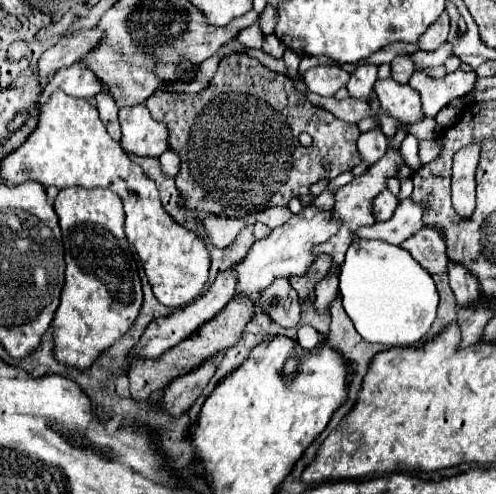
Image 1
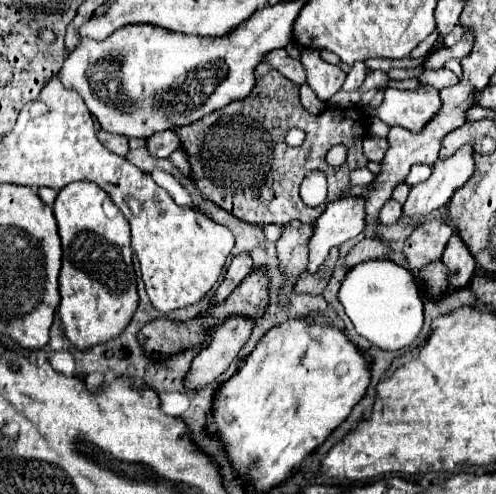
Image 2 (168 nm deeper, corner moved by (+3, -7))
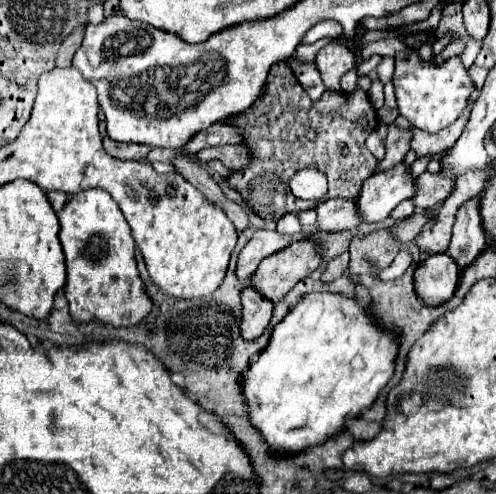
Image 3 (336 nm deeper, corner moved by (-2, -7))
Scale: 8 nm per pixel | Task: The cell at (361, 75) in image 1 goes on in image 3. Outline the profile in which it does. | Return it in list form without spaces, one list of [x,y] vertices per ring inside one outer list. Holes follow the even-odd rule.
[[[352,68],[348,74],[344,74],[344,76],[340,78],[340,88],[342,88],[342,92],[352,92],[352,88],[358,86],[356,80],[358,80],[358,74],[356,74],[356,70]]]

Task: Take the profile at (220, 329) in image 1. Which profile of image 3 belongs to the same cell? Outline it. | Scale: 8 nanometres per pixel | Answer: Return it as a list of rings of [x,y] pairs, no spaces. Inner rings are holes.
[[[310,238],[294,240],[288,248],[264,258],[252,274],[252,284],[272,302],[280,302],[300,280],[322,264],[322,254]]]

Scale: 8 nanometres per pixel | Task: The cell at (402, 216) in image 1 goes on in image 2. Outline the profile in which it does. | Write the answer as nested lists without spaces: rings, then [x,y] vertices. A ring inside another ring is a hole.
[[[461,146],[451,158],[437,160],[433,174],[427,182],[411,188],[407,202],[403,204],[403,216],[419,226],[419,220],[429,216],[433,210],[445,206],[453,196],[455,188],[463,186],[473,174],[473,148]]]

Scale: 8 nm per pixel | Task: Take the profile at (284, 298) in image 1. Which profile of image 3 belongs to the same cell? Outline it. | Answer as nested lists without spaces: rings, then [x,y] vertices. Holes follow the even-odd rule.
[[[336,198],[326,200],[316,206],[318,212],[318,230],[352,230],[362,222],[362,216],[356,206],[356,198]]]

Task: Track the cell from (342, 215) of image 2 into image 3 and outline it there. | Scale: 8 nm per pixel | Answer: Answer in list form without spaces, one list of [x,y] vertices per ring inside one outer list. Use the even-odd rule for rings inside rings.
[[[398,162],[390,170],[372,174],[368,180],[364,180],[358,196],[358,208],[364,216],[364,222],[380,222],[388,218],[392,208],[414,194],[416,176],[410,174],[408,162]]]

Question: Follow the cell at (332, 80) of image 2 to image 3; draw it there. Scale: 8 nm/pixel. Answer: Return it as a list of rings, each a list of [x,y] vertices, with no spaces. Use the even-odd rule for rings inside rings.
[[[338,42],[326,44],[316,54],[316,66],[318,66],[328,90],[340,90],[340,84],[338,84],[340,76],[350,72],[350,68],[354,64],[356,64],[356,56],[352,54],[352,50]]]

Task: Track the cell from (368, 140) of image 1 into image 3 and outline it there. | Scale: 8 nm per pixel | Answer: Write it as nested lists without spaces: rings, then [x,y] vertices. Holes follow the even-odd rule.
[[[378,126],[378,128],[368,136],[368,140],[366,140],[368,150],[370,150],[378,160],[384,158],[384,138],[386,138],[386,132],[388,132],[386,126]]]

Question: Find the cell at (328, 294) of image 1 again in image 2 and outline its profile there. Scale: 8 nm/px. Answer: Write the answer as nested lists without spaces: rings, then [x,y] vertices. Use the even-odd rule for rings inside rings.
[[[363,238],[359,244],[355,244],[349,254],[345,256],[345,264],[347,266],[355,266],[363,260],[369,260],[369,258],[383,258],[385,256],[385,242],[383,240],[371,240],[371,238]]]

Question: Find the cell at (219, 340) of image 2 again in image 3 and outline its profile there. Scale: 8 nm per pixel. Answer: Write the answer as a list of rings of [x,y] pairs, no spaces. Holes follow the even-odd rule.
[[[252,284],[244,286],[242,304],[244,304],[244,314],[242,314],[242,324],[240,324],[242,336],[246,340],[254,340],[270,324],[274,304],[268,298],[264,298],[260,292],[256,292],[256,288],[252,288]]]

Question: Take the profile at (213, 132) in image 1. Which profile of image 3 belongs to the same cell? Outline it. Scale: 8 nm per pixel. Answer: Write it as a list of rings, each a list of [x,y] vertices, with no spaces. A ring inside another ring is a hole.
[[[278,62],[270,68],[268,74],[268,92],[262,100],[258,100],[252,110],[242,112],[240,116],[232,116],[232,124],[240,124],[240,132],[244,132],[244,144],[248,144],[254,152],[254,158],[250,162],[250,166],[246,170],[234,170],[232,176],[228,178],[228,186],[238,190],[242,194],[242,198],[246,200],[246,204],[262,218],[272,218],[278,220],[280,216],[284,216],[284,212],[302,212],[308,208],[316,208],[318,202],[312,200],[300,200],[296,198],[290,188],[288,188],[288,180],[302,168],[314,166],[320,168],[320,172],[324,172],[328,176],[328,184],[330,184],[330,198],[348,198],[348,196],[356,196],[360,190],[360,184],[374,174],[378,160],[370,154],[370,150],[366,148],[366,136],[376,128],[378,120],[376,120],[376,110],[372,108],[366,92],[362,88],[356,88],[354,92],[330,92],[326,90],[320,102],[312,102],[308,98],[308,94],[304,92],[304,88],[300,86],[300,82],[296,80],[296,76],[292,74],[292,70],[288,68],[286,62]],[[342,148],[350,148],[348,156],[342,156]]]

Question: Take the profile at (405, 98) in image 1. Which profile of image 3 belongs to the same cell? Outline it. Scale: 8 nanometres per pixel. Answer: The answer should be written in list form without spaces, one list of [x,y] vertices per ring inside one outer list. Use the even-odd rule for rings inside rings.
[[[408,48],[406,52],[396,54],[396,70],[392,78],[396,100],[400,114],[410,120],[414,128],[426,130],[426,132],[440,132],[448,124],[452,124],[460,112],[464,110],[474,84],[458,56],[446,58],[444,62],[436,64],[436,56],[430,60],[424,60],[418,50]]]

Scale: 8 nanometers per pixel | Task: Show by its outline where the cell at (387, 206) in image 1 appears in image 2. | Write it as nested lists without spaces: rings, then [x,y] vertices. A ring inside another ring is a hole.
[[[389,200],[389,202],[383,206],[383,210],[379,212],[379,220],[381,220],[381,224],[385,224],[385,226],[395,224],[395,222],[399,220],[399,216],[401,216],[401,204],[395,202],[395,200]]]

